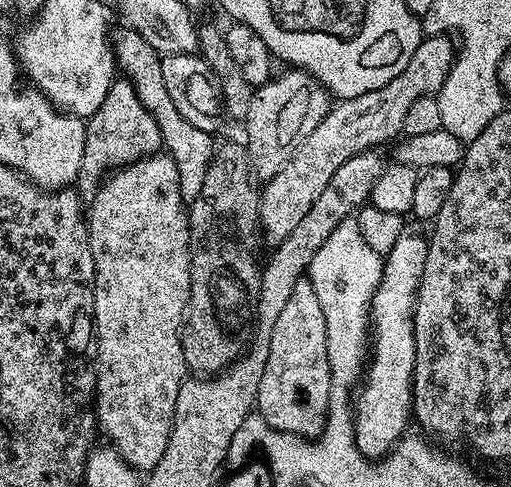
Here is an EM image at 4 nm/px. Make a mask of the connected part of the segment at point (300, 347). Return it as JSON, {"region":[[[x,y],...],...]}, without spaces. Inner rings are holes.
{"region":[[[302,279],[297,283],[297,287],[293,287],[293,295],[289,295],[280,317],[273,323],[269,359],[265,363],[265,371],[261,375],[261,383],[255,396],[257,413],[265,419],[265,423],[269,423],[271,428],[276,428],[277,431],[289,432],[305,438],[316,438],[327,422],[330,394],[331,368],[325,331],[325,311],[321,311],[317,291],[313,291],[310,280]]]}

